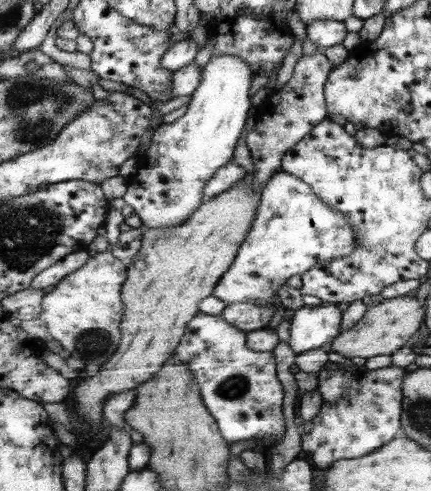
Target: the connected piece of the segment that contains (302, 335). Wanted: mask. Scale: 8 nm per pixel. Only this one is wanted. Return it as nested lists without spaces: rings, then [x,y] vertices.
[[[331,302],[295,308],[288,344],[295,354],[327,348],[342,333],[341,317],[338,304]]]

